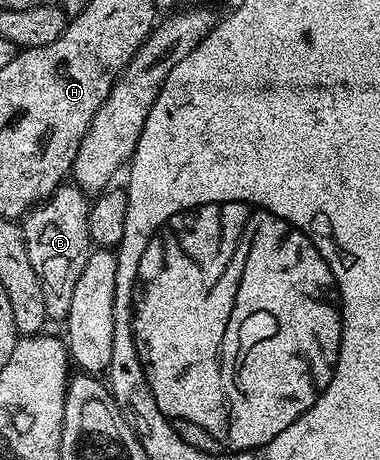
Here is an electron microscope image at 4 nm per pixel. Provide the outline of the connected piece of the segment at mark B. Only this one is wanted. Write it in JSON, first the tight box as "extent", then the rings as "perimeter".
{"extent":[21,183,92,322],"perimeter":[[[63,183],[55,193],[25,214],[21,222],[22,234],[28,247],[28,259],[36,270],[36,276],[40,278],[40,287],[44,287],[44,307],[51,322],[65,322],[68,307],[72,307],[76,282],[84,271],[84,263],[88,263],[92,248],[88,231],[90,207],[87,194],[77,185]]]}

